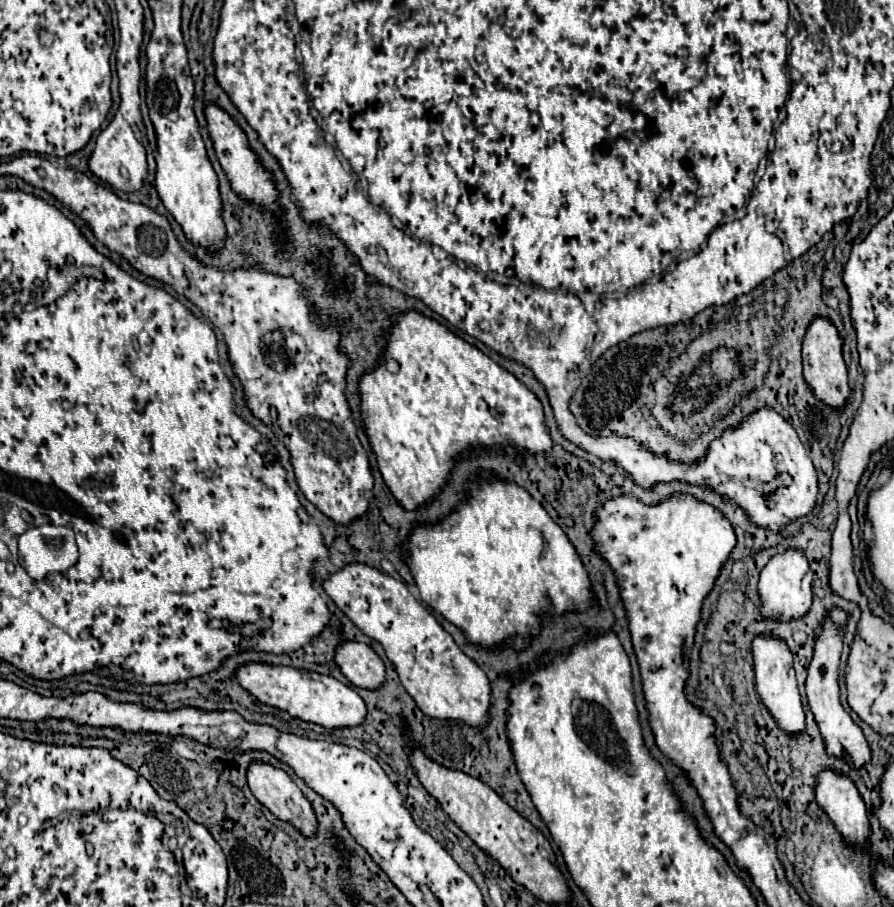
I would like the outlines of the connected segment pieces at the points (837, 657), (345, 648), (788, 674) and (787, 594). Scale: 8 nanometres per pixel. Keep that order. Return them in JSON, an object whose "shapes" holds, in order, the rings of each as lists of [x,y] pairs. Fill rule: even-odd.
{"shapes":[[[[829,608],[825,610],[825,616],[821,620],[819,632],[815,636],[813,646],[813,658],[807,668],[807,700],[809,708],[815,716],[815,722],[819,724],[819,730],[825,740],[825,748],[829,754],[835,756],[847,756],[855,766],[863,766],[867,760],[871,760],[871,750],[865,742],[865,736],[861,728],[851,720],[851,716],[843,710],[839,700],[839,662],[841,662],[841,650],[843,650],[843,638],[845,638],[845,624],[849,614],[841,608]]],[[[339,642],[333,660],[353,686],[373,690],[385,680],[385,664],[367,644]]],[[[757,634],[751,644],[753,652],[753,662],[755,662],[755,686],[757,692],[771,712],[771,716],[777,720],[777,724],[789,732],[803,732],[805,730],[805,712],[801,706],[799,690],[797,690],[797,680],[795,680],[795,670],[793,670],[793,654],[787,648],[785,640],[773,636],[773,634]]],[[[789,548],[783,554],[775,554],[761,570],[761,580],[759,580],[763,616],[779,616],[779,620],[789,620],[809,612],[811,582],[813,582],[813,570],[809,566],[809,560],[799,548]]]]}

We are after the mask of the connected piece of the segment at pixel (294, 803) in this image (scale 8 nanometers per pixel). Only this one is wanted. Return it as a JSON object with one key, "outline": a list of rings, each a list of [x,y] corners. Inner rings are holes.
{"outline":[[[251,762],[249,768],[247,768],[247,782],[249,782],[249,788],[253,792],[253,796],[263,804],[267,806],[277,818],[281,820],[287,820],[291,822],[295,828],[299,828],[307,838],[313,836],[315,828],[317,828],[317,820],[315,820],[315,812],[309,804],[309,800],[303,796],[303,792],[297,788],[297,784],[291,780],[291,776],[269,764],[269,762]]]}

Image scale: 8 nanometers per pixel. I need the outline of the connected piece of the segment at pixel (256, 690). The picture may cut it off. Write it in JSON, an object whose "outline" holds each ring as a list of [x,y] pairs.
{"outline":[[[247,662],[235,670],[235,678],[247,692],[251,692],[261,702],[287,710],[295,718],[301,718],[305,722],[315,722],[325,728],[357,726],[363,722],[363,718],[367,714],[367,708],[365,708],[361,696],[353,688],[335,680],[333,676],[299,670],[293,666]]]}

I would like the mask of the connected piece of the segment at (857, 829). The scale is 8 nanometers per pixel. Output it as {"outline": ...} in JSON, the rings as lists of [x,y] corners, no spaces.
{"outline":[[[821,770],[817,774],[817,786],[815,786],[815,800],[817,804],[827,812],[829,820],[835,824],[835,828],[839,828],[839,834],[847,840],[847,844],[859,844],[861,848],[867,846],[867,836],[871,832],[869,826],[869,818],[867,818],[867,810],[865,810],[865,802],[855,786],[855,782],[835,770]]]}

